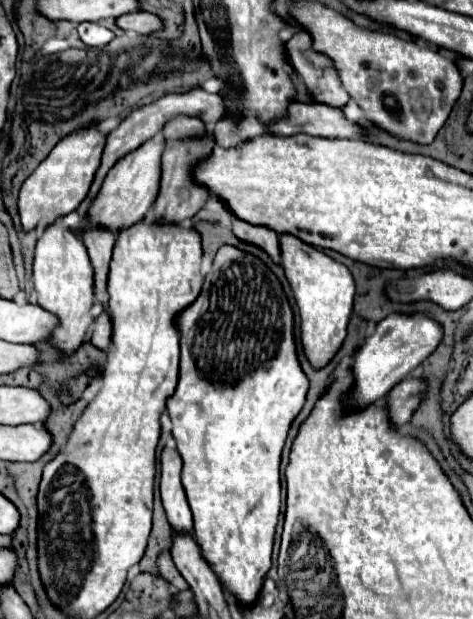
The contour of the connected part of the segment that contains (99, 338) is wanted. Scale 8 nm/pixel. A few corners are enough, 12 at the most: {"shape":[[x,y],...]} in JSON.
{"shape":[[107,313],[95,319],[91,345],[105,351],[111,339],[111,319]]}

